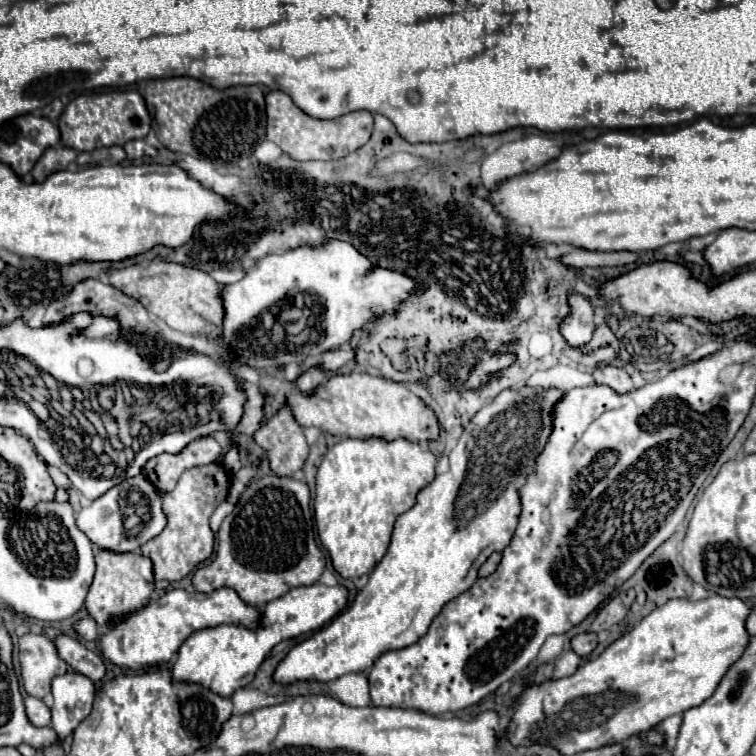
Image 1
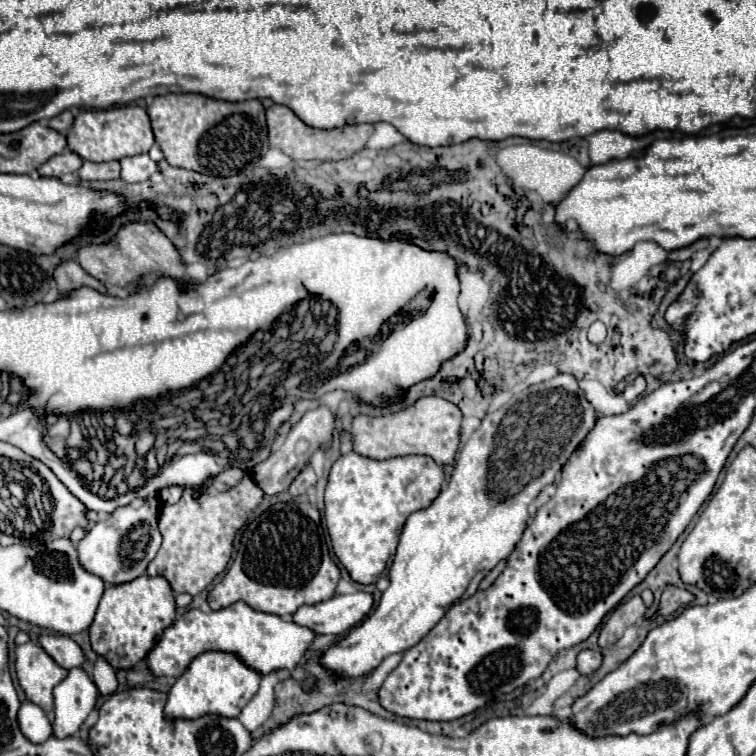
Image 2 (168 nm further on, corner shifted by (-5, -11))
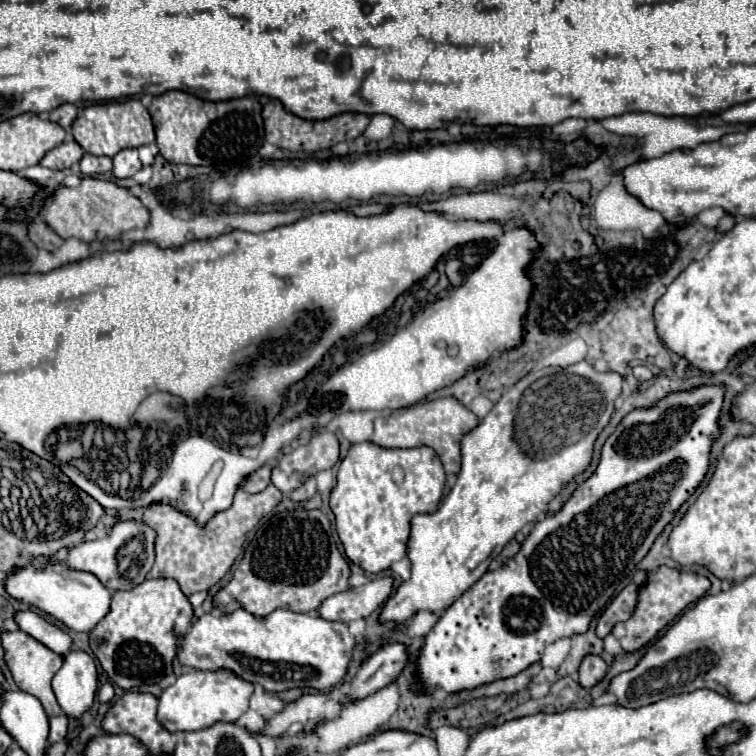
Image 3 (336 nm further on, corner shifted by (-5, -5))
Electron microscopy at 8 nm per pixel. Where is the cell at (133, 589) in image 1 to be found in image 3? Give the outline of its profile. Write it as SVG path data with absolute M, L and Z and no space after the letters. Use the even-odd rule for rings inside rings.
M150 578L134 590L114 592L108 616L90 632L90 648L110 682L122 690L132 690L142 684L158 684L162 676L174 674L172 662L180 638L192 624L192 616L194 608L176 580Z

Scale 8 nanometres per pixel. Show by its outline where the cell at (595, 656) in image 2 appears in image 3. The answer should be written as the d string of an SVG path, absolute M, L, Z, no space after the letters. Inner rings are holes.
M586 656L580 670L578 670L580 686L590 690L592 686L596 686L606 676L606 670L608 670L608 666L600 656Z

